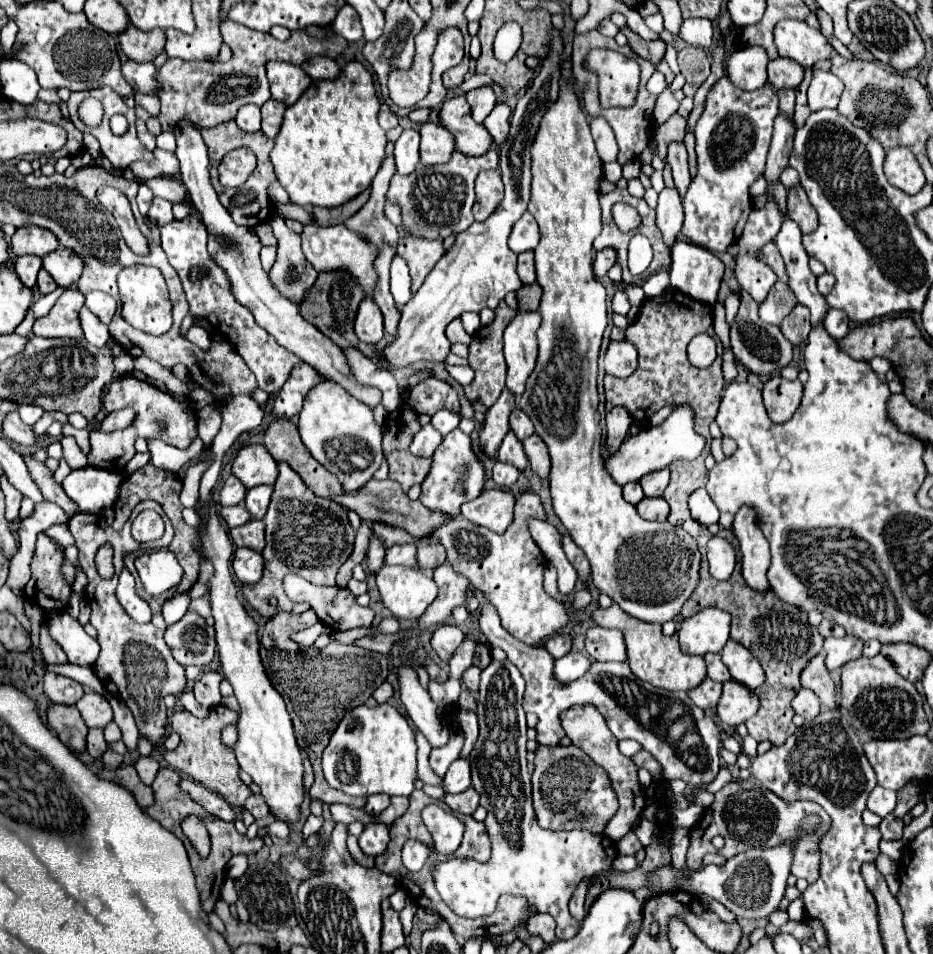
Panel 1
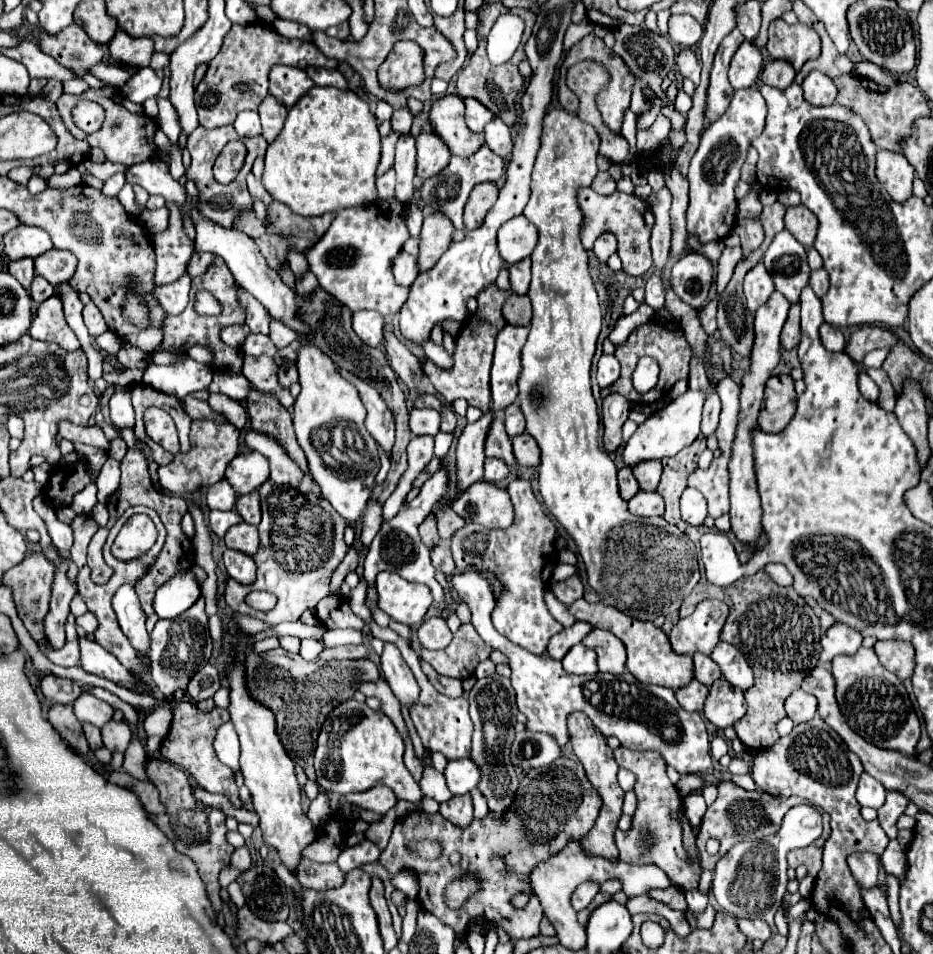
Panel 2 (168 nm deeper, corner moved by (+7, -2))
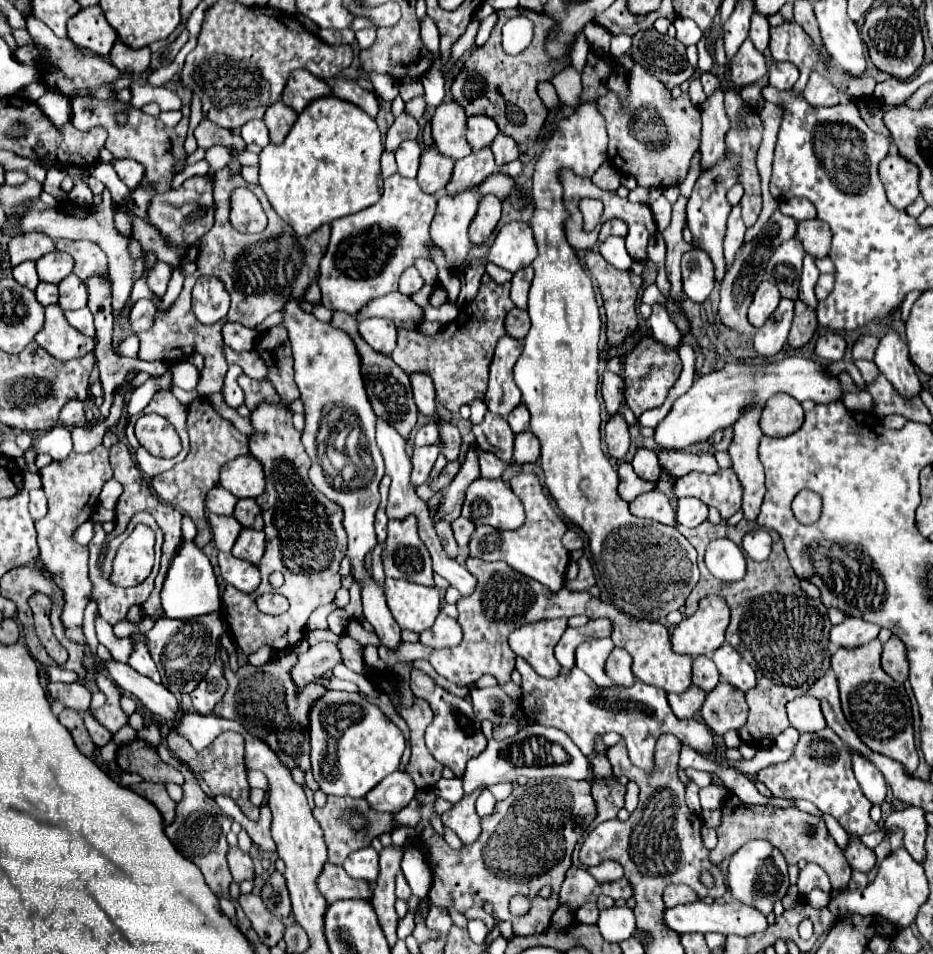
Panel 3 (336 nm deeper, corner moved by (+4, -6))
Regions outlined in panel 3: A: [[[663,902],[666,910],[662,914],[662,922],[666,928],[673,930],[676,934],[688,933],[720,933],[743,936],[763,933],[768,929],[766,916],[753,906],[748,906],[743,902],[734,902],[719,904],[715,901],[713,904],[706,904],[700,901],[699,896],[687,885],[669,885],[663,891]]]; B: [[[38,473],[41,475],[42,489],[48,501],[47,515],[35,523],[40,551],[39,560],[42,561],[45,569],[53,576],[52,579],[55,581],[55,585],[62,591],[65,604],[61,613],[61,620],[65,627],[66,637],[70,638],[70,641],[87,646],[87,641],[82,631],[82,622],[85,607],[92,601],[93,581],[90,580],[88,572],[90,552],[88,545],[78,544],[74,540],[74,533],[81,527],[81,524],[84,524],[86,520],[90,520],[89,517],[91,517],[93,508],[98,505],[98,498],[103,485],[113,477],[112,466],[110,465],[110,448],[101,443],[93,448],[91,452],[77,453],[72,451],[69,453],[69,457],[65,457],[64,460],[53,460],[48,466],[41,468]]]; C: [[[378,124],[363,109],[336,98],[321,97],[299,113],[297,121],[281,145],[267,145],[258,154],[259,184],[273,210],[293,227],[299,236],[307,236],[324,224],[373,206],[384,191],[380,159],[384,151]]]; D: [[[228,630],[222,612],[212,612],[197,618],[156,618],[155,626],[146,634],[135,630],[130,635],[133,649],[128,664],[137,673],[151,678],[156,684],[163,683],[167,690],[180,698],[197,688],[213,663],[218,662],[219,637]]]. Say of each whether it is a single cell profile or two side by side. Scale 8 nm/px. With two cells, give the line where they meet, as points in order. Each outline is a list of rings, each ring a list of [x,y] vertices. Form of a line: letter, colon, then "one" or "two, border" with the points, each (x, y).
A: two, border (699, 901), (682, 904), (666, 908)
B: one
C: one
D: two, border (144, 634), (143, 638), (146, 648), (162, 682)

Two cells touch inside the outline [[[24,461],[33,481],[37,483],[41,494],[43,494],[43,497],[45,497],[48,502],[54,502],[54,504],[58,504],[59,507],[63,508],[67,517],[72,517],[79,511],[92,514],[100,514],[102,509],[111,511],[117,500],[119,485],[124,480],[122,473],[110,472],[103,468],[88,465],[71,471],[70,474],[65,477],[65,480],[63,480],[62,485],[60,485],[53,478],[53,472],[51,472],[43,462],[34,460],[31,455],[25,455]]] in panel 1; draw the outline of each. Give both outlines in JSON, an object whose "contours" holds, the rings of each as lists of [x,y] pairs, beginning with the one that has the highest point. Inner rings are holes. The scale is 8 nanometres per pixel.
{"contours":[[[[25,455],[24,461],[33,481],[37,483],[41,494],[43,494],[43,497],[45,497],[48,502],[58,504],[59,507],[63,508],[67,517],[72,517],[80,511],[77,502],[71,500],[71,498],[65,494],[62,485],[55,481],[53,472],[51,472],[43,462],[34,460],[31,455]]],[[[88,465],[71,471],[63,480],[62,488],[77,502],[81,512],[100,514],[102,509],[111,511],[123,480],[122,473]]]]}

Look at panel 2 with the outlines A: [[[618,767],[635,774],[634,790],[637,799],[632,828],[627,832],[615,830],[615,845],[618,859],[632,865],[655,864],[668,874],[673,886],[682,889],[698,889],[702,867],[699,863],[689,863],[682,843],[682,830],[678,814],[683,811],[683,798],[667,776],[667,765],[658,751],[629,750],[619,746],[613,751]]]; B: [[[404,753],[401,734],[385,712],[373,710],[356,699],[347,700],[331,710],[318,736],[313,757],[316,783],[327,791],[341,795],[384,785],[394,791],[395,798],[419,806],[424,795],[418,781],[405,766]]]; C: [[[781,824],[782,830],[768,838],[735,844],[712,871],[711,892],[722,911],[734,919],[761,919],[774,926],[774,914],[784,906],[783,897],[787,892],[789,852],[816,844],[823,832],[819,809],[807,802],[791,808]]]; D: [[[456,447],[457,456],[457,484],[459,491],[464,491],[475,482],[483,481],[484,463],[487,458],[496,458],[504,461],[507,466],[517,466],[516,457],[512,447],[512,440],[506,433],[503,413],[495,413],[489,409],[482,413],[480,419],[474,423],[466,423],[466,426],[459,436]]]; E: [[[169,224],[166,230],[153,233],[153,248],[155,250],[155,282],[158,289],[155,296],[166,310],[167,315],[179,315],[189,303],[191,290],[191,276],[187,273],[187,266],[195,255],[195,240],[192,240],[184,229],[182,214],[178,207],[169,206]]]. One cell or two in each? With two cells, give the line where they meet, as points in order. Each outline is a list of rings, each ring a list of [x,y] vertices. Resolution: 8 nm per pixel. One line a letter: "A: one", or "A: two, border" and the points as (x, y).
A: one
B: one
C: one
D: two, border (495, 413), (486, 431), (484, 453), (487, 457)
E: two, border (187, 273), (171, 283), (158, 287)

